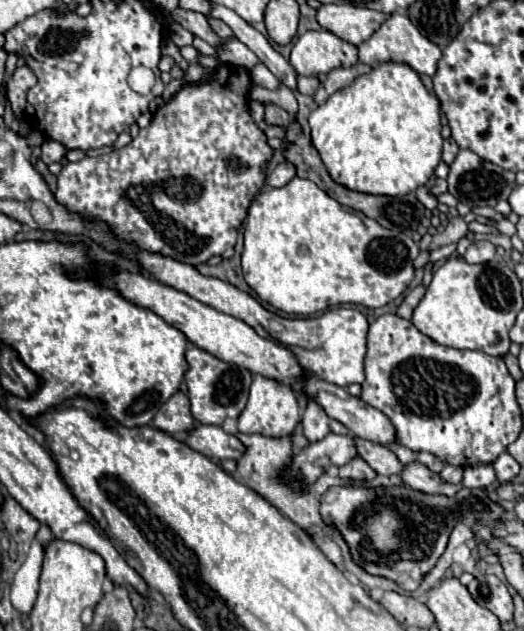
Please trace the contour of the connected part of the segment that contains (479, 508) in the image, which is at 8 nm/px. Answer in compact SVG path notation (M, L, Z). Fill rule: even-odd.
M406 485L394 489L368 489L368 487L332 487L324 493L320 513L326 525L338 529L344 537L352 561L366 573L384 577L400 585L404 591L416 591L422 577L434 569L438 557L442 557L450 533L464 517L498 521L506 517L506 511L494 505L482 489L460 489L456 497L438 497L418 493ZM418 543L418 549L412 545Z

